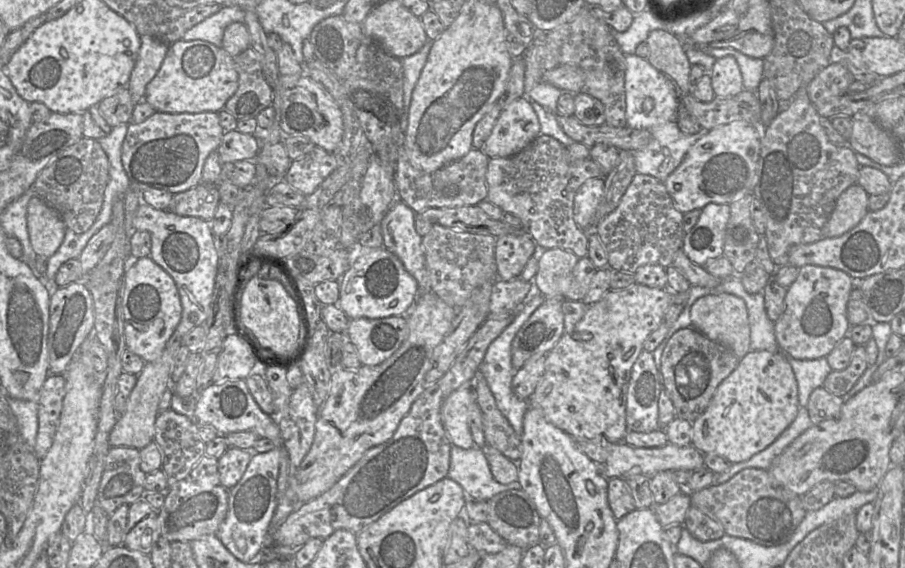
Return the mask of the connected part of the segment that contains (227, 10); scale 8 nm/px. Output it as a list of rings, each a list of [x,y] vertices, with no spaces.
[[[221,6],[221,9],[190,28],[182,37],[185,41],[205,40],[221,47],[225,28],[233,22],[245,22],[245,12],[237,6]]]

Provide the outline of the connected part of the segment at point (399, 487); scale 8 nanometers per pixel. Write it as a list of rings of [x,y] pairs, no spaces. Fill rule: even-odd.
[[[490,313],[468,340],[449,370],[436,382],[426,385],[400,421],[393,436],[367,450],[328,491],[299,505],[285,522],[272,532],[273,542],[298,549],[312,538],[326,539],[340,529],[358,534],[402,501],[447,477],[452,444],[441,421],[441,405],[460,386],[474,383],[489,345],[511,323],[515,315]]]

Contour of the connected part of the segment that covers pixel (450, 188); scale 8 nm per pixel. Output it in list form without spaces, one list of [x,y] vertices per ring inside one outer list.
[[[403,145],[400,148],[394,173],[397,198],[403,201],[415,214],[428,208],[476,206],[487,199],[486,171],[488,161],[489,157],[486,154],[473,148],[461,159],[434,172],[426,173],[415,169],[410,164]]]

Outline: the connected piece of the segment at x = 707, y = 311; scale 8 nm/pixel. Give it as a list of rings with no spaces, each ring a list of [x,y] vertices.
[[[728,293],[707,295],[699,298],[690,311],[693,328],[710,340],[729,348],[739,359],[750,351],[750,325],[745,301]]]

